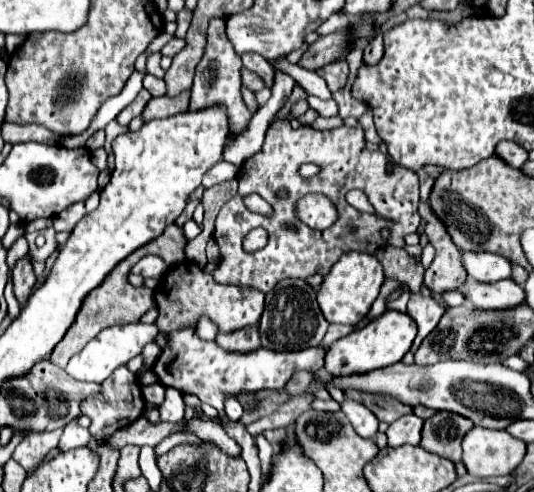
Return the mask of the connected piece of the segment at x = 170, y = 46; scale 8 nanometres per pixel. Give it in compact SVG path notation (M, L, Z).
M172 37L164 47L162 47L162 55L168 55L168 57L174 57L178 51L182 51L186 47L186 39L178 39L178 37Z

